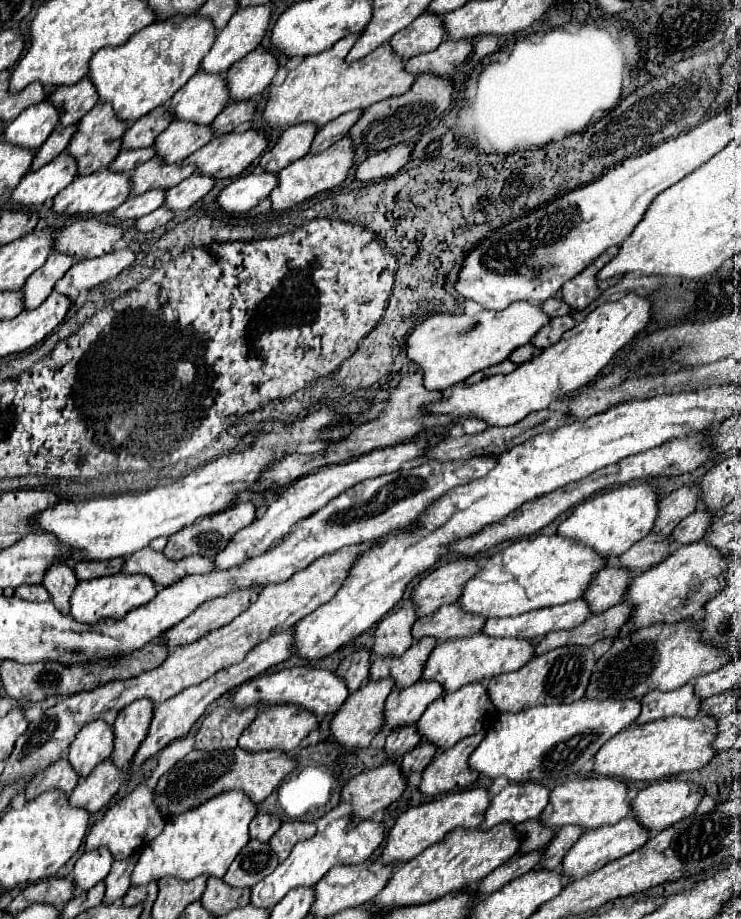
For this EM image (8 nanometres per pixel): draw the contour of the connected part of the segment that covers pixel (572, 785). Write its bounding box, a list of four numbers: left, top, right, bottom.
[541,777,633,829]

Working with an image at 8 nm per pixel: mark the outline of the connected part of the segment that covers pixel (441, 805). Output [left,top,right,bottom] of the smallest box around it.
[381,787,489,863]

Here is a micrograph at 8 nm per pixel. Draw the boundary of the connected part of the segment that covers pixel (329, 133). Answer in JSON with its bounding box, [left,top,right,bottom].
[311,109,363,153]

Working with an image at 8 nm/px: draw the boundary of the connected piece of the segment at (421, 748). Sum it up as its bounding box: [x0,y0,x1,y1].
[401,739,437,775]

